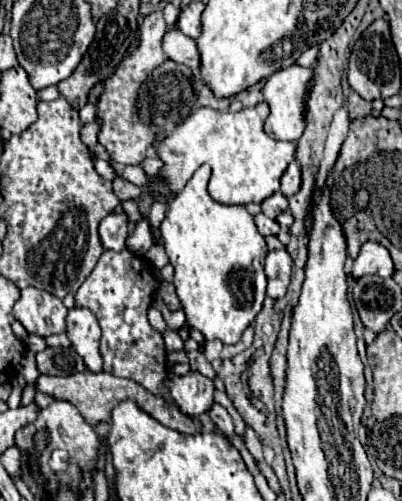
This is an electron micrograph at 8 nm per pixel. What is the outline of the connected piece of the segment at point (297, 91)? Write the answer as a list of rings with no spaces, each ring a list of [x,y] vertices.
[[[289,66],[283,70],[277,70],[271,74],[263,86],[263,100],[269,104],[271,114],[265,120],[263,130],[275,138],[275,140],[285,140],[285,142],[297,142],[303,134],[305,128],[305,118],[303,118],[303,98],[305,98],[305,88],[309,88],[309,76],[313,76],[311,68],[303,66]]]

